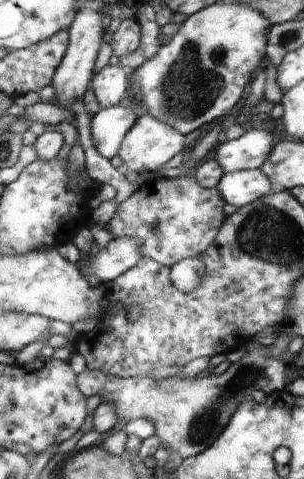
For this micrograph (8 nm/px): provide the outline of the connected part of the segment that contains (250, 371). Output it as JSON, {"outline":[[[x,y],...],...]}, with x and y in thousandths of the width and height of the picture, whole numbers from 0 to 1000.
{"outline":[[[816,710],[806,716],[813,722],[806,722],[803,745],[760,758],[753,770],[734,781],[701,779],[691,785],[668,785],[668,789],[658,785],[605,787],[582,781],[520,791],[490,783],[464,783],[408,791],[355,783],[326,770],[299,770],[289,764],[250,785],[250,800],[283,829],[332,827],[349,841],[372,841],[398,887],[444,875],[477,875],[497,881],[507,889],[507,908],[520,914],[530,931],[549,931],[556,942],[576,942],[602,956],[615,956],[664,946],[714,919],[714,912],[750,889],[766,862],[780,860],[783,843],[793,843],[813,825],[826,825],[832,814],[865,814],[882,825],[898,816],[938,810],[938,766],[944,760],[938,747],[855,743],[849,727],[859,720],[849,714]]]}

